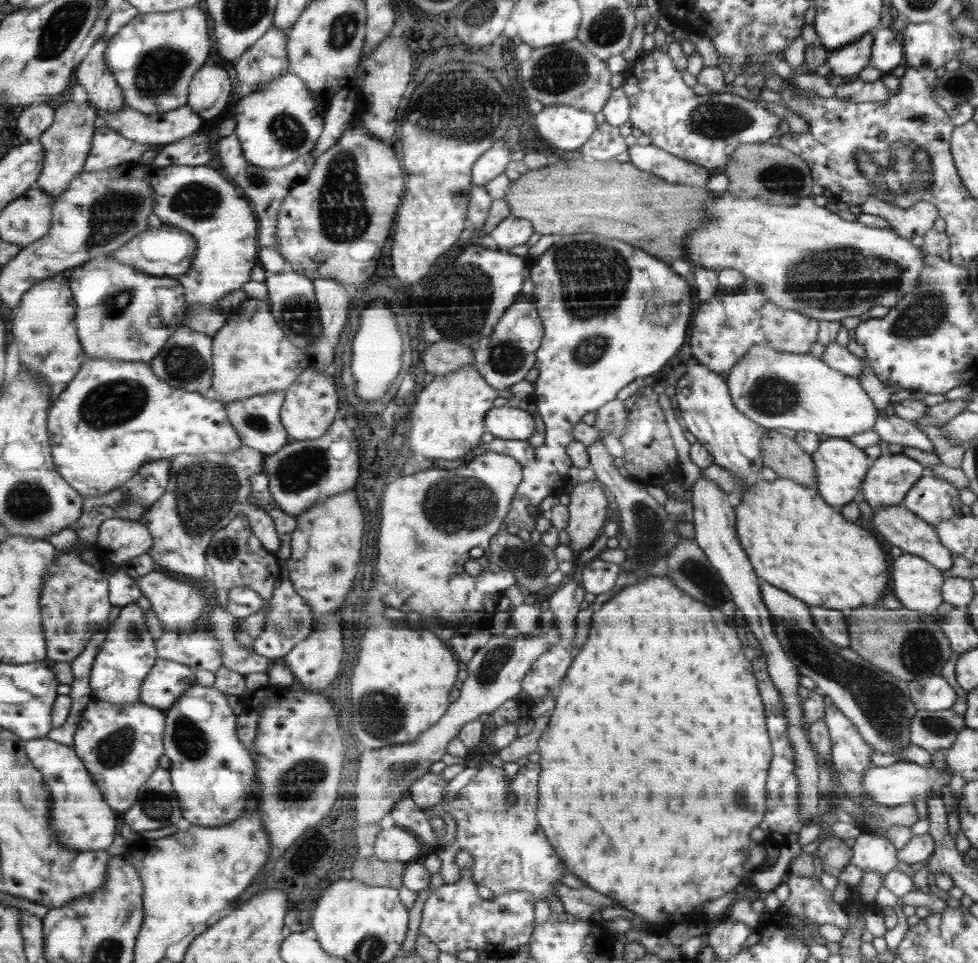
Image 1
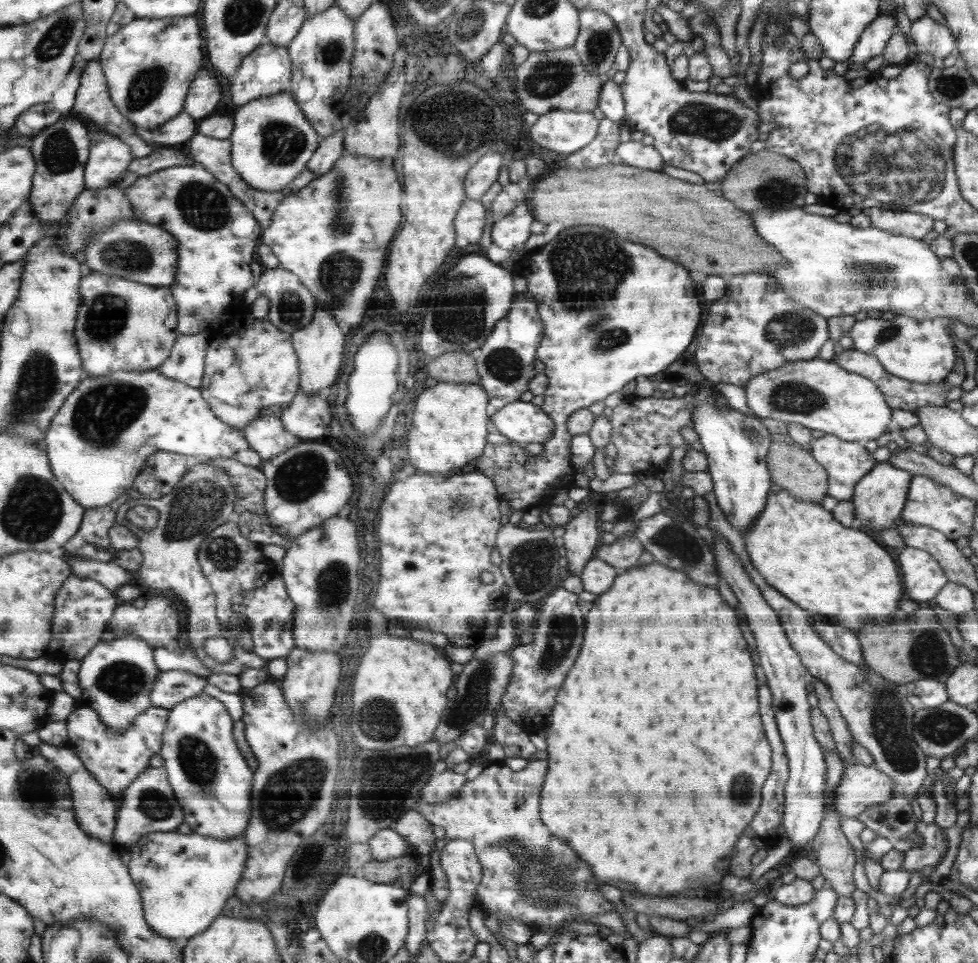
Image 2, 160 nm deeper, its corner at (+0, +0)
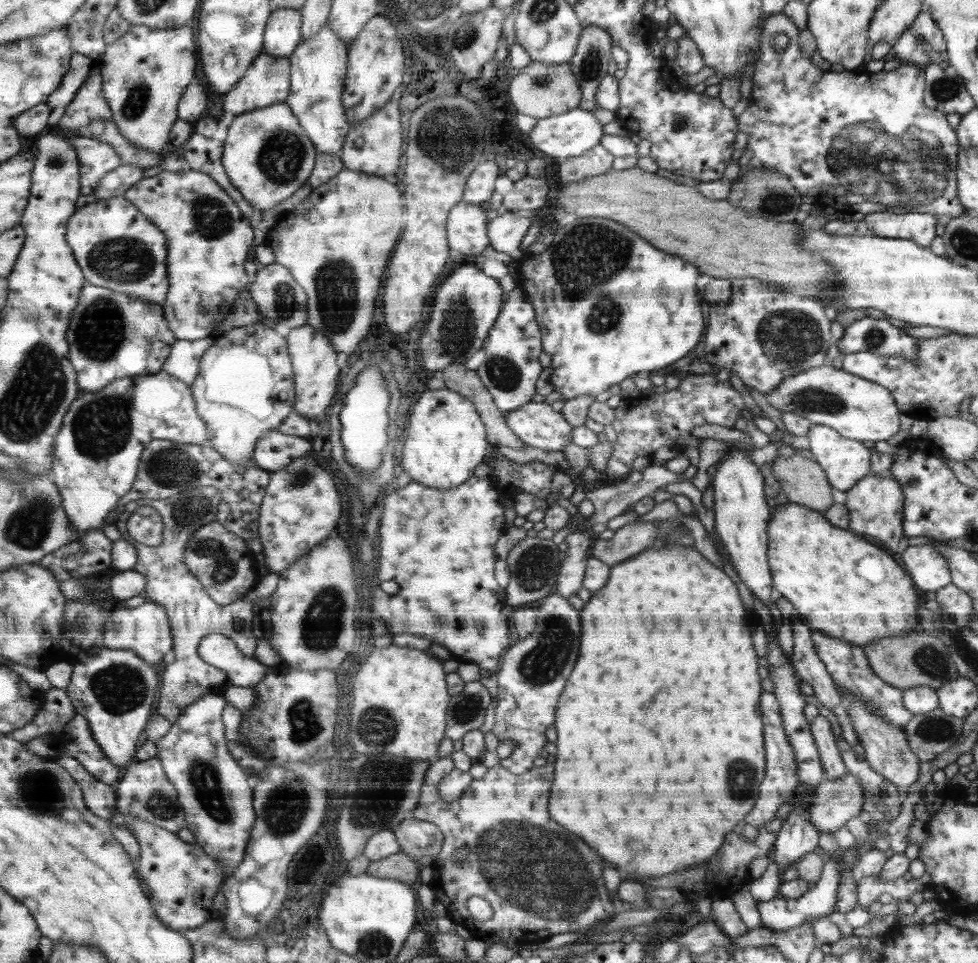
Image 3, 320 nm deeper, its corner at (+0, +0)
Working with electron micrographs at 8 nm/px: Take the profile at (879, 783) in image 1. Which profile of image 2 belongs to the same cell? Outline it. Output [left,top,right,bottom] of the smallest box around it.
[833,764,894,819]

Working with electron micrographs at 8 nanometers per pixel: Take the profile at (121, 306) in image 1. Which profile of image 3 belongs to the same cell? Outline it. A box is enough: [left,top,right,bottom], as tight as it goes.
[66,283,177,392]

